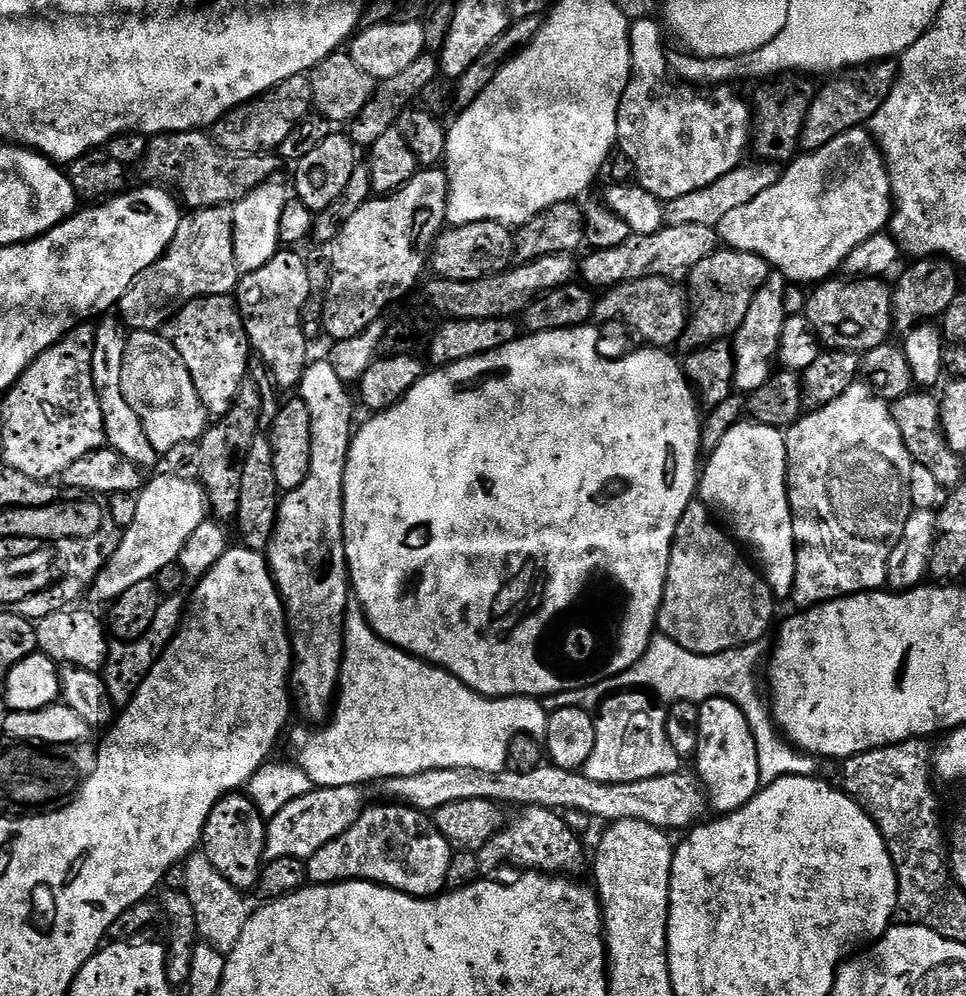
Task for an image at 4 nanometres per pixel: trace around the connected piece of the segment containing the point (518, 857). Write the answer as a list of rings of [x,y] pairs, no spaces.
[[[521,807],[517,812],[520,813],[517,814],[516,820],[509,819],[500,832],[494,834],[494,838],[490,838],[486,846],[482,846],[478,853],[481,873],[496,874],[492,872],[498,871],[504,860],[516,868],[524,868],[520,870],[563,874],[568,878],[575,877],[575,872],[580,872],[583,868],[585,871],[584,844],[557,809]]]

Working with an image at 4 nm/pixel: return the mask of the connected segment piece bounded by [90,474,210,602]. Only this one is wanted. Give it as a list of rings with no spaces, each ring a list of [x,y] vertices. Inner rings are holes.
[[[159,474],[147,481],[136,496],[138,514],[134,514],[134,522],[123,529],[118,550],[109,558],[108,564],[92,583],[91,595],[100,600],[115,602],[130,586],[143,580],[159,577],[163,568],[168,568],[180,559],[182,546],[186,546],[186,538],[202,526],[209,515],[208,500],[204,496],[204,488],[195,480],[183,480],[167,474]]]

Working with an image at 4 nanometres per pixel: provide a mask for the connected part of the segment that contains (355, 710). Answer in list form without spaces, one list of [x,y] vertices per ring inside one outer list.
[[[352,598],[344,615],[344,661],[330,719],[323,726],[308,727],[312,729],[293,727],[292,737],[290,732],[287,740],[292,747],[291,759],[306,772],[316,788],[368,786],[371,780],[383,782],[391,776],[417,776],[426,770],[469,768],[505,771],[510,741],[523,735],[543,737],[548,731],[548,717],[549,713],[544,711],[539,699],[530,696],[480,696],[444,669],[386,643],[368,625],[360,601]]]

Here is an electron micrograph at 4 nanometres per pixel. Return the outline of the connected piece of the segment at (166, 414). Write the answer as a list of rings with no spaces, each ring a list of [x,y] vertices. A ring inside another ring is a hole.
[[[133,331],[128,338],[126,354],[122,358],[122,394],[130,406],[134,406],[134,414],[142,418],[142,430],[146,438],[150,438],[150,446],[154,446],[157,454],[169,452],[178,442],[197,442],[203,436],[210,423],[208,412],[198,398],[198,390],[194,390],[194,382],[190,378],[190,370],[186,370],[186,362],[178,354],[171,342],[165,340],[159,331]]]

